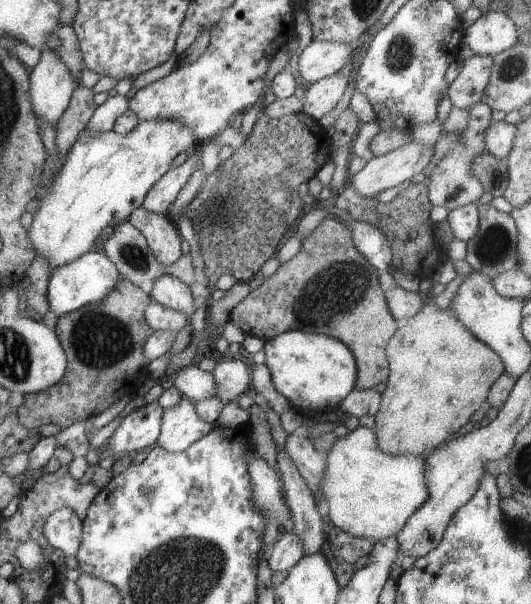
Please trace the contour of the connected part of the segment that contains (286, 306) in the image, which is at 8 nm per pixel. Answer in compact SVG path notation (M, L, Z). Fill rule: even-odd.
M333 216L324 217L304 238L300 250L280 264L274 274L264 278L258 288L249 290L248 295L230 310L228 321L238 326L244 335L266 341L286 330L300 330L312 334L326 334L343 342L356 362L354 390L368 390L378 382L385 382L389 370L385 355L388 339L400 326L390 316L385 296L376 277L376 268L362 256L350 238L350 229Z

